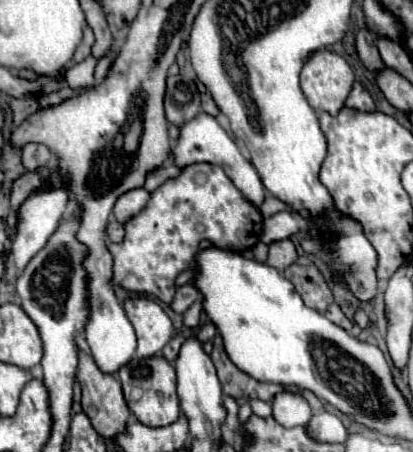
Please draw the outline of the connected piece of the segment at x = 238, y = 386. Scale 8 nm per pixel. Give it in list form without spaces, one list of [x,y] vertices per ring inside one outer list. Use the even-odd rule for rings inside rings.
[[[215,337],[215,341],[213,341],[211,359],[217,367],[217,375],[219,375],[219,381],[223,385],[223,395],[229,395],[233,399],[245,399],[245,401],[261,399],[261,401],[271,403],[273,397],[281,391],[299,393],[299,389],[289,389],[289,387],[281,387],[281,385],[273,385],[273,383],[261,383],[261,381],[249,377],[247,373],[239,371],[231,363],[231,359],[227,357],[221,337]]]

